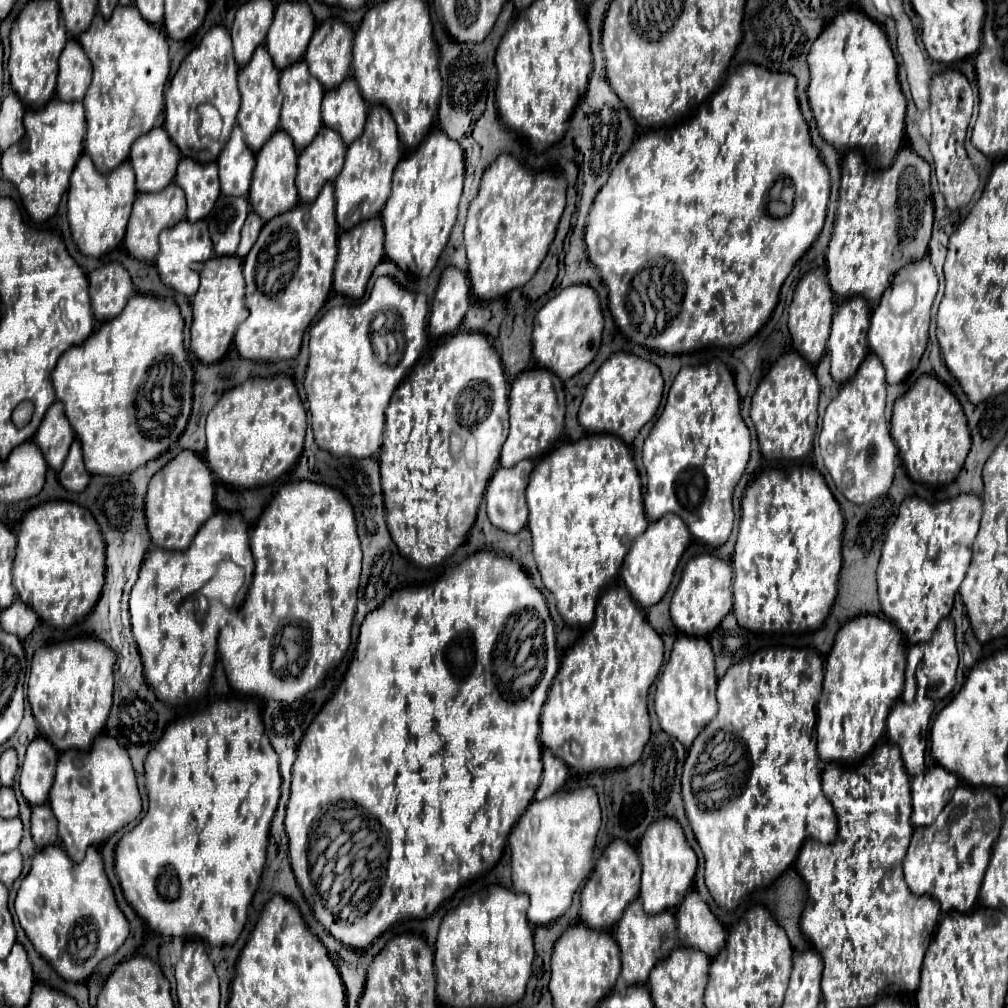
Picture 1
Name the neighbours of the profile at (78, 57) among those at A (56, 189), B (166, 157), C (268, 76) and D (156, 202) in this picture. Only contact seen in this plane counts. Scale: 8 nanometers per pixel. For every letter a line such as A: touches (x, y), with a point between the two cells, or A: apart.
A: touches (67, 100)
B: apart
C: apart
D: apart

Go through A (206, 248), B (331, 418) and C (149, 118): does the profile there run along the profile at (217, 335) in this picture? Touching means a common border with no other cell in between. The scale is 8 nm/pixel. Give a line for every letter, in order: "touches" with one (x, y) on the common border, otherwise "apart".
A: touches (198, 272)
B: apart
C: apart

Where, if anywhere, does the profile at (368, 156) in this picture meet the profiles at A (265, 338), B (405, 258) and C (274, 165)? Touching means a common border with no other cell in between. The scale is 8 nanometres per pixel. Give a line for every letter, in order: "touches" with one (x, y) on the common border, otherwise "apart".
A: touches (335, 208)
B: touches (391, 182)
C: apart

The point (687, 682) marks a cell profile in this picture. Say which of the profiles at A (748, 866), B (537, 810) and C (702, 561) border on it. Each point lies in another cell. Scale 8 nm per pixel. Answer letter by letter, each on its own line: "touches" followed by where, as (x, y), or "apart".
A: touches (712, 718)
B: apart
C: touches (693, 635)

